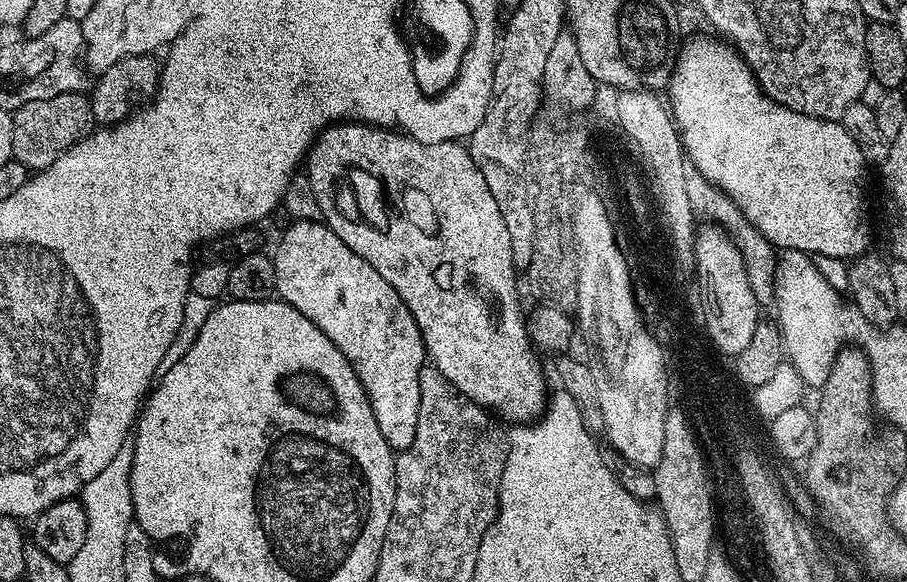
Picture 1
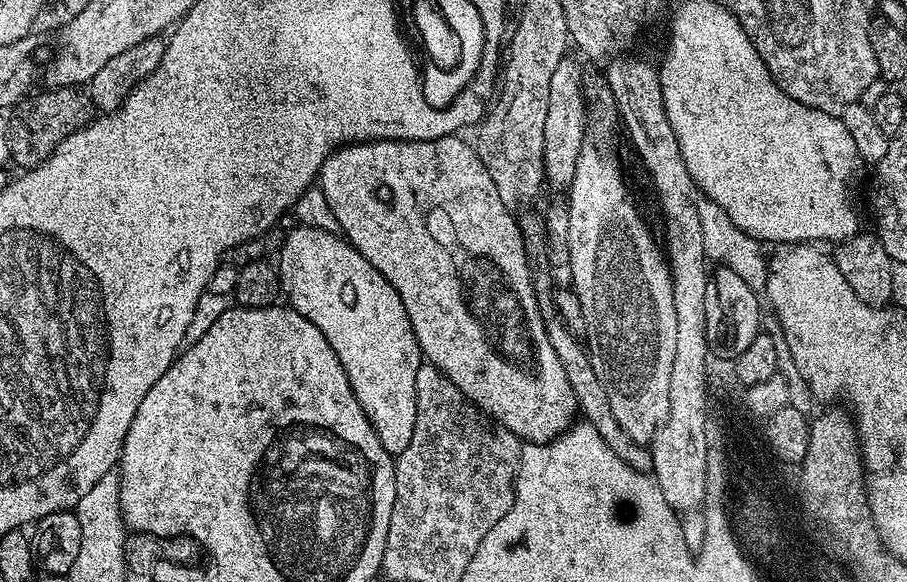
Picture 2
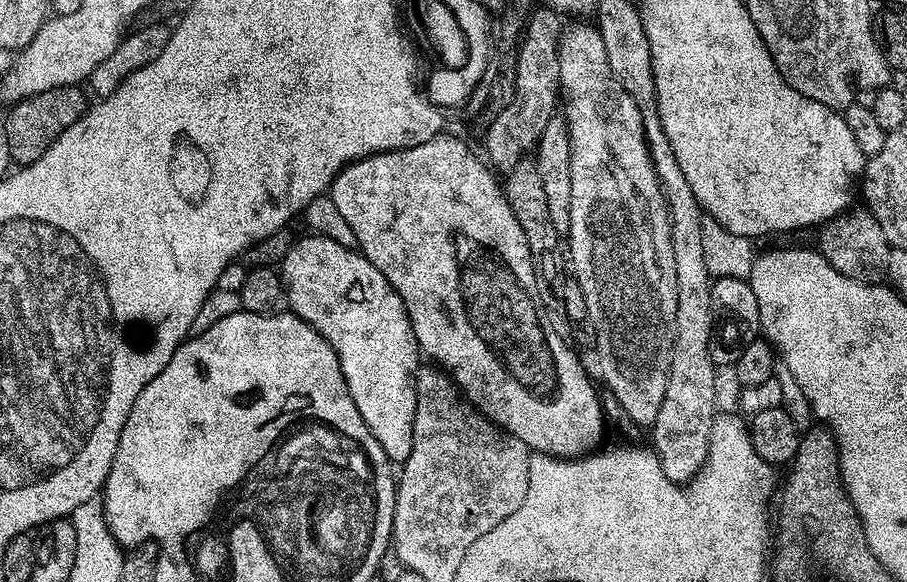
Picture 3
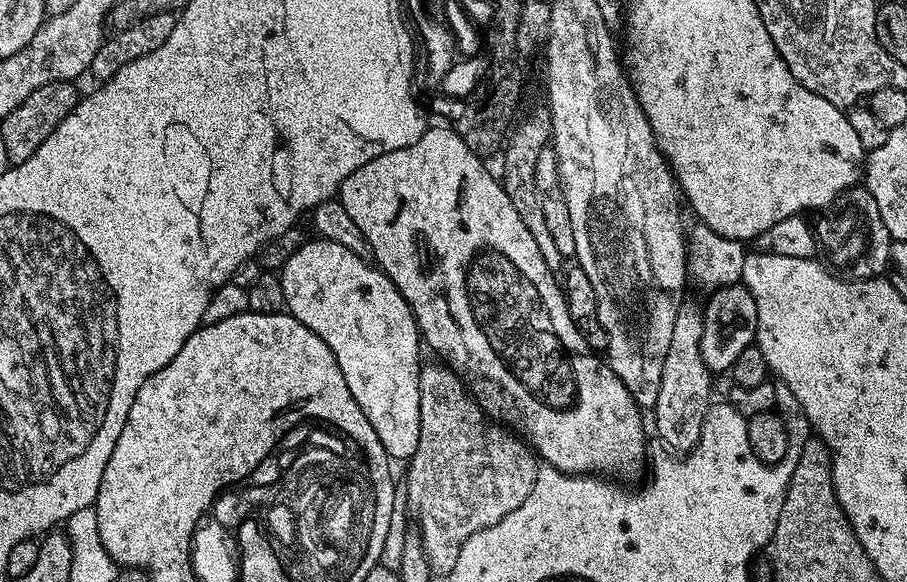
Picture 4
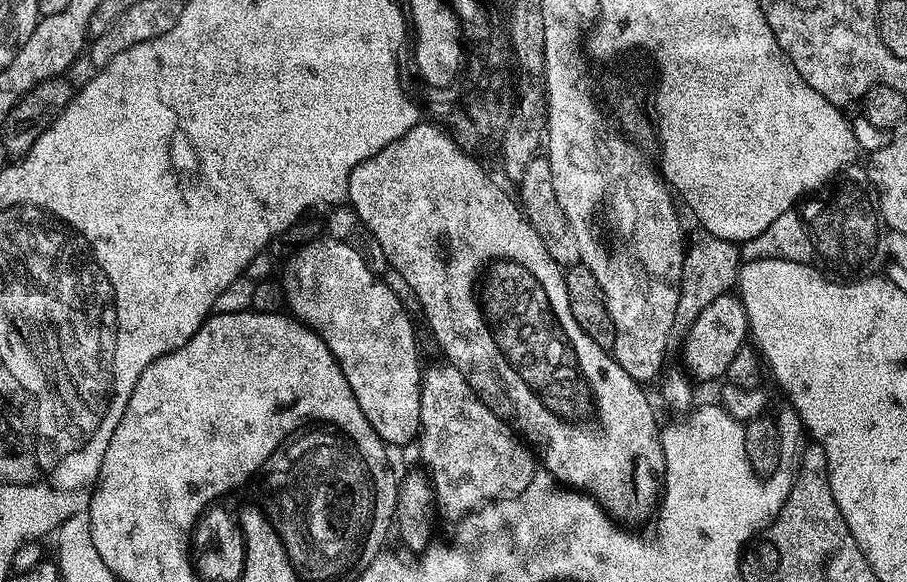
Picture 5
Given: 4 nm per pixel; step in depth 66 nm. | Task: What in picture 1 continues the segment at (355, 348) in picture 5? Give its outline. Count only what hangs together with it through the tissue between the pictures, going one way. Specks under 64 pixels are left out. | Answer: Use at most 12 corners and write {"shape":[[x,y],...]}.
{"shape":[[320,220],[279,233],[275,295],[354,366],[393,453],[418,431],[418,322]]}

